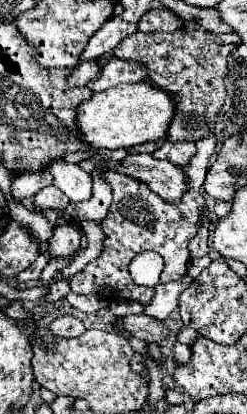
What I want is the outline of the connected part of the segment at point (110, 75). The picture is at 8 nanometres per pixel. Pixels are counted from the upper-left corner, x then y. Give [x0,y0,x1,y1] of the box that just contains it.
[89,60,147,92]

